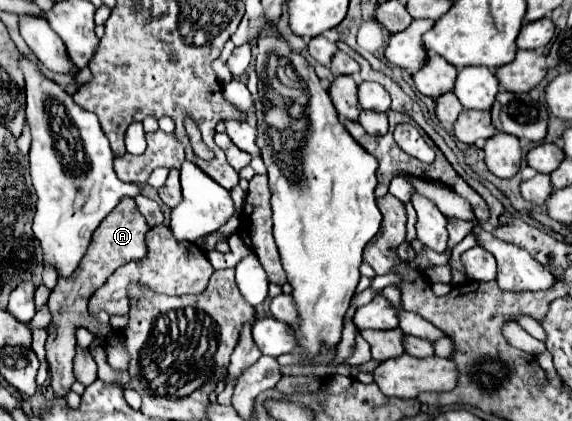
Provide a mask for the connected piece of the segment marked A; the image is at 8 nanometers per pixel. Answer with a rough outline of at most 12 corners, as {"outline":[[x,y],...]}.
{"outline":[[121,198],[95,230],[81,266],[49,294],[51,386],[75,382],[75,330],[117,268],[147,252],[147,226]]}

